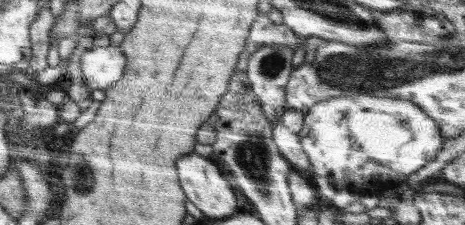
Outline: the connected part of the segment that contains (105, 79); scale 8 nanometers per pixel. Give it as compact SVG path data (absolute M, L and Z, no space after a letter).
M119 45L93 46L82 57L80 67L85 84L91 89L108 89L124 73L126 59Z

